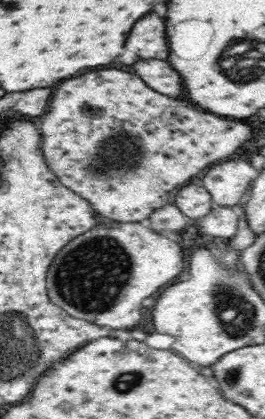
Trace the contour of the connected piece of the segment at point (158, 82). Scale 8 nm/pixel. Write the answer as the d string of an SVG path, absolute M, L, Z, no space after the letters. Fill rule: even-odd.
M153 58L137 60L135 64L131 64L131 70L139 78L143 78L143 83L152 90L175 98L180 95L181 79L177 72L169 66L169 62Z

